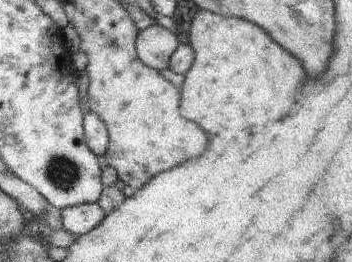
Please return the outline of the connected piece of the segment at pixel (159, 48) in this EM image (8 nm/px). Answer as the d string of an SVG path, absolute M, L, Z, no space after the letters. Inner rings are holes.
M158 24L140 31L137 37L137 51L142 63L158 71L169 69L180 44L175 32Z

